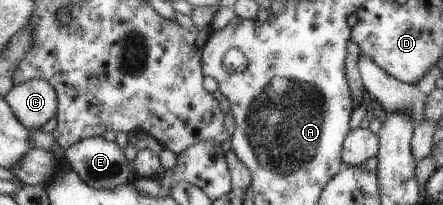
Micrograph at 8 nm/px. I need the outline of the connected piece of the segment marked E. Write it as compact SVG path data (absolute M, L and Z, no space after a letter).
M87 137L87 139L77 141L75 145L64 149L64 153L71 167L90 187L113 189L113 187L123 185L125 181L134 177L132 166L127 164L127 160L122 155L121 147L102 137Z

